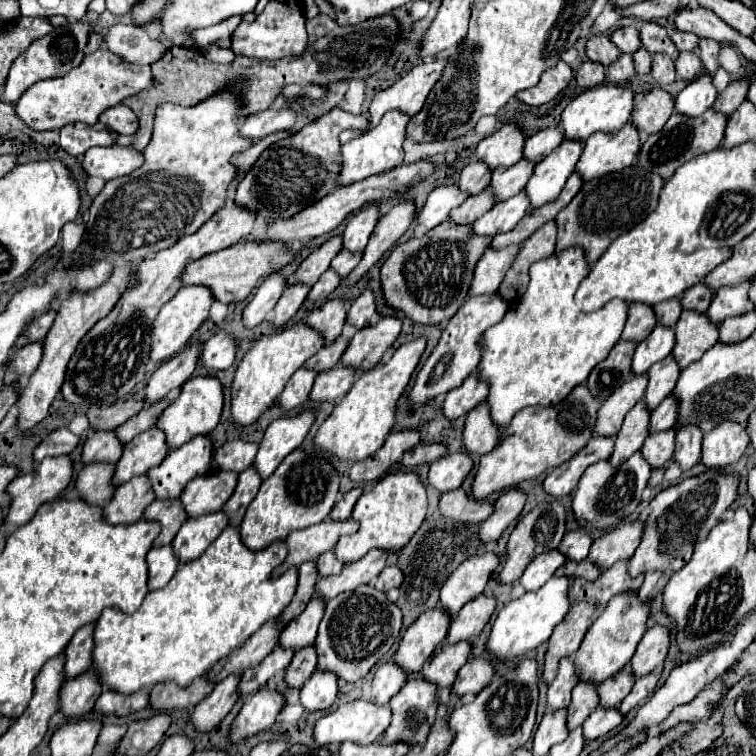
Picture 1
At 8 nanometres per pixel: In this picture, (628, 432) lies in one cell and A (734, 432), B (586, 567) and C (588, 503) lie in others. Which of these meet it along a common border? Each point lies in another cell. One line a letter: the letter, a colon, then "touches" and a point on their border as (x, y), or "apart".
A: apart
B: apart
C: touches (623, 462)

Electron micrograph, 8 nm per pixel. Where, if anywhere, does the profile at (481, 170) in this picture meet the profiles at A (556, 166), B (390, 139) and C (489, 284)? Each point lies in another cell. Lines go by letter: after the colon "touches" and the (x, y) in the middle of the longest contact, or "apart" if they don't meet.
A: apart
B: apart
C: apart

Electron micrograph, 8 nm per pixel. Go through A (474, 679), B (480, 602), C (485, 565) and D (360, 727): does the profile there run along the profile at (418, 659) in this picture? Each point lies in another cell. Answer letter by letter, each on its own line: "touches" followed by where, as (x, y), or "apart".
A: apart
B: touches (448, 628)
C: touches (446, 609)
D: apart

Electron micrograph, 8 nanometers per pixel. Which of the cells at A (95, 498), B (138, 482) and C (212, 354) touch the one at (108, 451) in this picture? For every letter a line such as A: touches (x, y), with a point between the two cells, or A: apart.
A: touches (101, 461)
B: apart
C: apart

